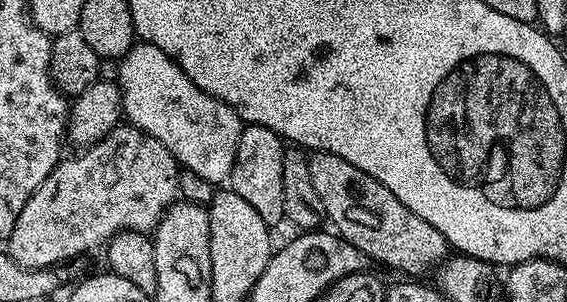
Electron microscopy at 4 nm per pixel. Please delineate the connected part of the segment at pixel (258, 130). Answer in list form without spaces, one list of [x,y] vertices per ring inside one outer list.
[[[254,123],[242,126],[239,145],[235,149],[235,165],[227,180],[231,190],[243,197],[268,225],[275,225],[285,219],[285,202],[283,201],[285,149],[286,144],[281,136],[274,133],[270,127]]]

